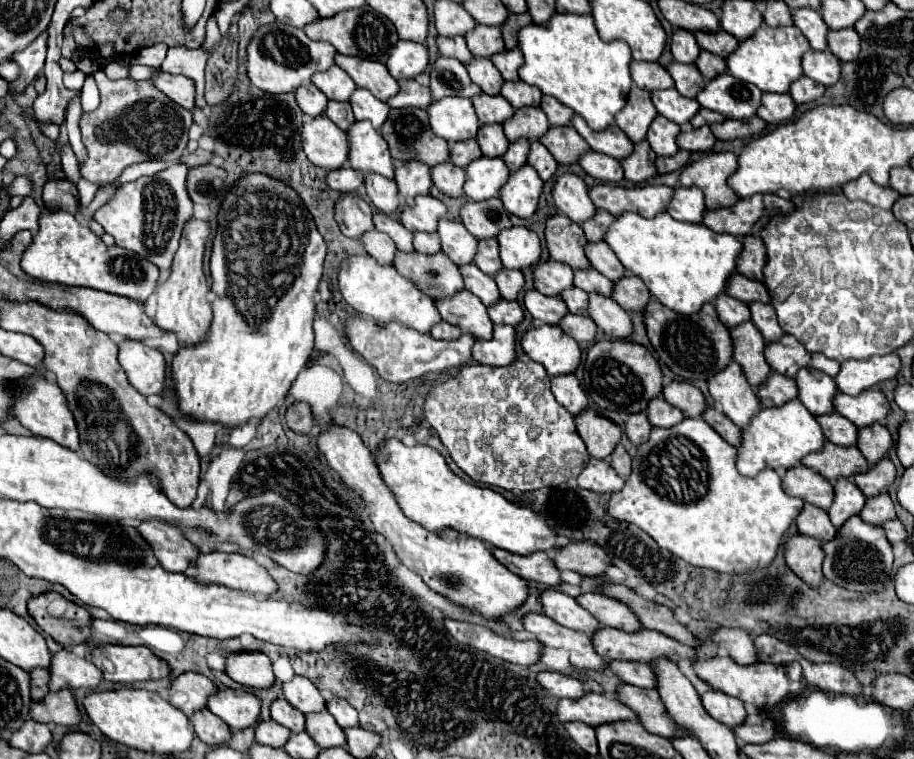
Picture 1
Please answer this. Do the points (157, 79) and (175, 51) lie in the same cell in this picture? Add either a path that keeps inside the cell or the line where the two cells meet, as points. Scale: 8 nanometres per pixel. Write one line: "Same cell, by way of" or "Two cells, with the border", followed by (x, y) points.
Two cells, with the border (161, 68), (162, 70), (164, 70), (164, 72), (186, 76), (187, 79), (190, 79), (192, 82), (194, 82), (195, 107)

